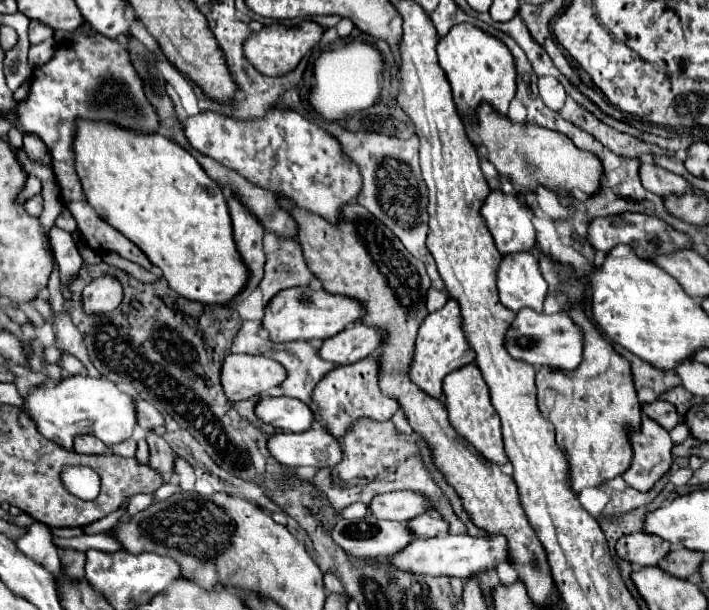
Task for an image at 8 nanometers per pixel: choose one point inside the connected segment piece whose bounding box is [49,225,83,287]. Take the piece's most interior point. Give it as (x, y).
(68, 258)

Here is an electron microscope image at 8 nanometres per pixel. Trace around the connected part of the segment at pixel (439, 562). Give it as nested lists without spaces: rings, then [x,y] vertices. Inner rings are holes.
[[[439,535],[431,539],[413,539],[399,553],[391,555],[391,565],[403,573],[413,575],[429,575],[429,577],[459,577],[467,579],[469,575],[477,575],[481,571],[497,567],[501,561],[507,561],[507,541],[501,535]]]

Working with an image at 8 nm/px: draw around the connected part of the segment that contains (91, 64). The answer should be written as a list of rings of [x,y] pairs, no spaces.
[[[77,31],[71,47],[57,49],[57,55],[53,55],[53,59],[45,63],[40,72],[42,75],[36,76],[31,83],[29,99],[17,105],[17,129],[41,137],[41,141],[47,145],[53,159],[51,165],[55,179],[59,183],[63,205],[71,211],[73,219],[77,221],[77,229],[83,235],[85,243],[97,253],[115,251],[121,257],[151,271],[153,265],[143,255],[143,251],[139,251],[139,247],[133,245],[117,229],[113,229],[103,219],[99,219],[97,213],[89,207],[73,167],[71,143],[75,135],[77,117],[93,119],[93,121],[111,121],[143,133],[151,133],[159,129],[157,113],[153,111],[151,103],[145,99],[141,79],[133,71],[125,47],[119,41],[107,39],[101,33],[93,37],[85,37]]]

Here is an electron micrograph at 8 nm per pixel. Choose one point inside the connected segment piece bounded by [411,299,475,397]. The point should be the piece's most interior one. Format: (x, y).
(441, 348)

